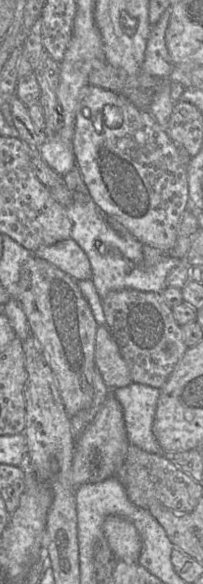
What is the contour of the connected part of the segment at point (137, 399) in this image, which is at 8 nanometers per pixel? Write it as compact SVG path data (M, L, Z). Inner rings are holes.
M132 382L109 390L109 394L113 394L122 407L130 444L151 454L164 455L153 433L160 389Z

